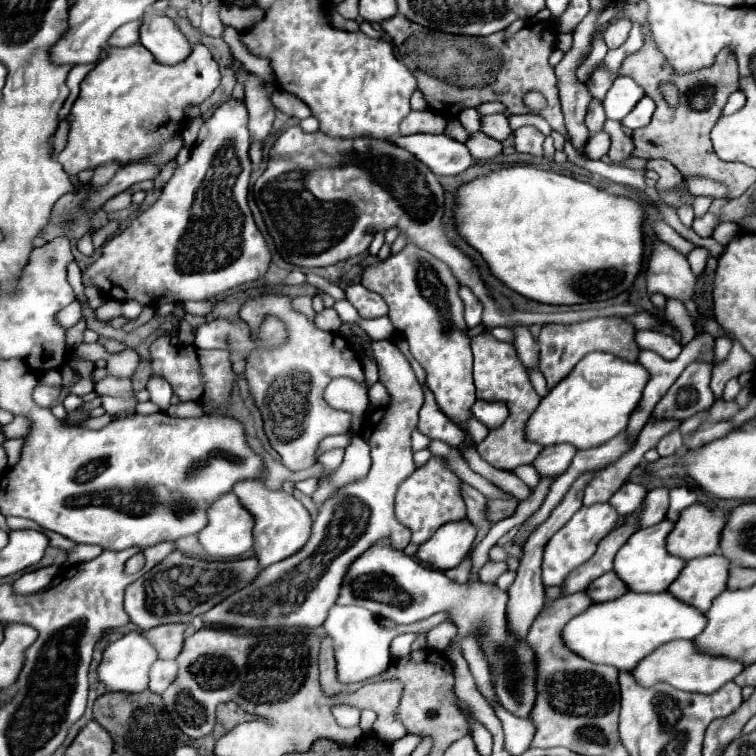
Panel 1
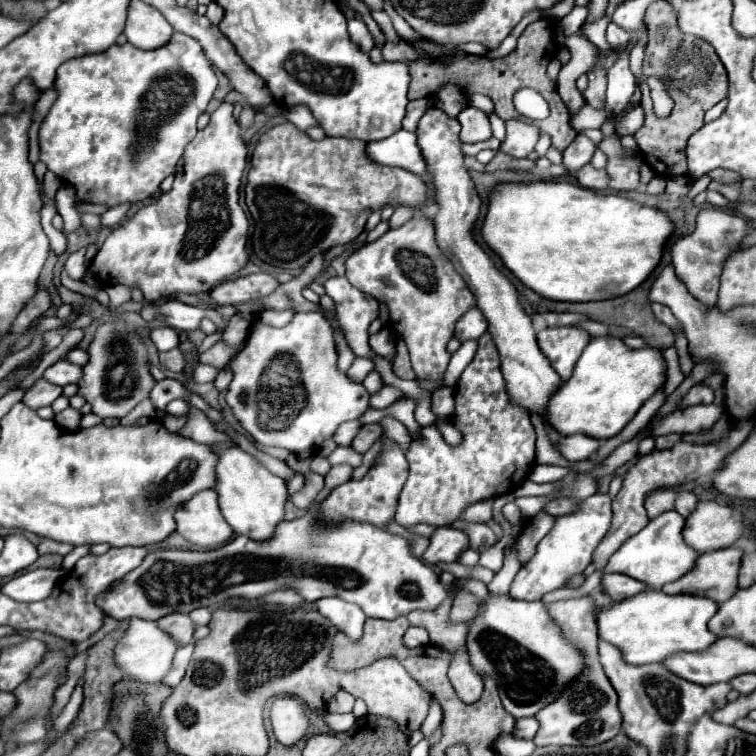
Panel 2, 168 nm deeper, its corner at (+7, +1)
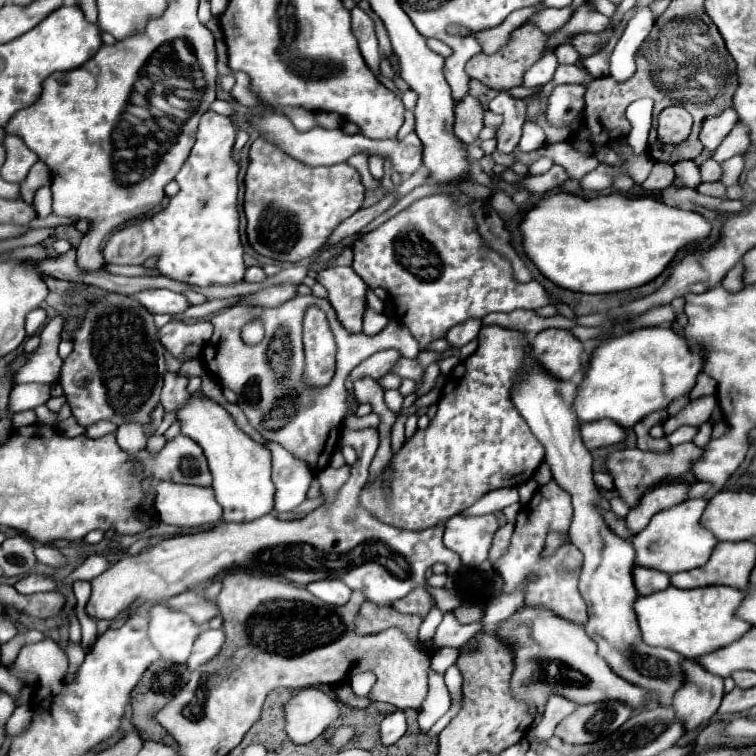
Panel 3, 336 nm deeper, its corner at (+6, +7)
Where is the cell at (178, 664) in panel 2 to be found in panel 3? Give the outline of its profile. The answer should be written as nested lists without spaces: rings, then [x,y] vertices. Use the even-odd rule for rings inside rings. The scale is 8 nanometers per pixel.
[[[206,630],[198,636],[198,640],[194,642],[192,648],[192,656],[188,662],[194,664],[194,668],[202,662],[208,662],[224,644],[224,632],[222,630]]]

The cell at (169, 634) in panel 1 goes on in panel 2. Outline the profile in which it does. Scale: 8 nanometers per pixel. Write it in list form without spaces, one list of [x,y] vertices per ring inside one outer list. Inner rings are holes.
[[[171,612],[171,614],[163,616],[163,618],[159,618],[157,622],[159,622],[159,626],[161,626],[167,634],[171,634],[181,646],[185,646],[185,644],[191,642],[193,632],[195,632],[195,624],[193,624],[193,620],[189,618],[189,614]]]

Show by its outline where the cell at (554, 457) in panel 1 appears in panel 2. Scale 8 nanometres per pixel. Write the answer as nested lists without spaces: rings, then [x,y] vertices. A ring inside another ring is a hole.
[[[585,434],[563,436],[563,438],[559,440],[559,452],[561,452],[563,458],[567,458],[569,462],[587,460],[597,448],[599,448],[599,442],[593,440],[591,436],[585,436]]]

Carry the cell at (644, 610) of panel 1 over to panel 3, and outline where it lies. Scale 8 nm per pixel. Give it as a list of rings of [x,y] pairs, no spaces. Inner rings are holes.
[[[668,586],[666,590],[654,592],[650,596],[638,596],[638,600],[634,602],[634,610],[642,640],[648,646],[674,650],[684,658],[696,658],[700,654],[708,654],[722,646],[728,646],[752,628],[748,622],[740,622],[734,616],[734,610],[742,602],[742,594],[742,590],[734,590],[728,586],[704,586],[692,590]]]

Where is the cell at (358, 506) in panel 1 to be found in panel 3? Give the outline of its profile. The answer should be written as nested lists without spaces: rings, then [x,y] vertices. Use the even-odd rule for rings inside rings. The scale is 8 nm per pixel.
[[[368,308],[366,318],[364,318],[364,334],[378,334],[386,328],[386,324],[390,322],[390,318],[386,314],[376,314],[372,308]]]

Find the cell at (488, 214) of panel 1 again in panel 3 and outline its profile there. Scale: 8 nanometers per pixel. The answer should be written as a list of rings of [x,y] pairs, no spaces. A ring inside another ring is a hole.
[[[570,192],[546,194],[520,222],[522,250],[542,276],[560,288],[584,294],[620,292],[654,280],[682,246],[704,240],[710,228],[710,222],[696,212],[624,192],[594,198]]]

